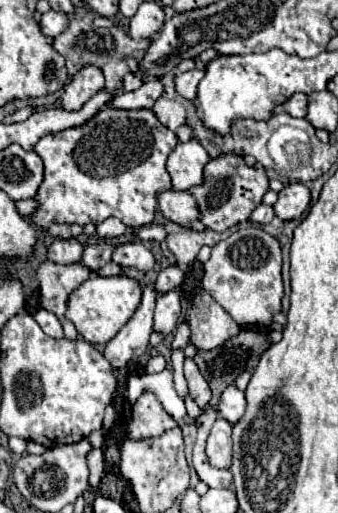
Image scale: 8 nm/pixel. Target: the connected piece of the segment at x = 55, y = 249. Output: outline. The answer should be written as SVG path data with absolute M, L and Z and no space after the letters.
M67 239L67 241L53 241L49 247L49 261L59 263L59 265L73 265L79 263L83 257L83 245L77 239Z

